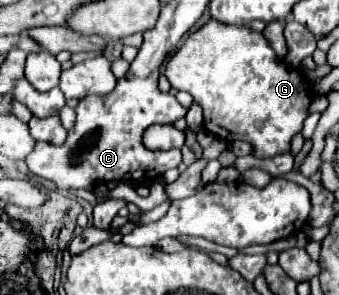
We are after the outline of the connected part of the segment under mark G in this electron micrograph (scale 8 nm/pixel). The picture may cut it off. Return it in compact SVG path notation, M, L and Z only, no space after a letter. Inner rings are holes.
M209 20L197 32L193 32L185 44L167 60L165 76L175 90L189 92L203 108L207 132L229 144L235 140L249 142L253 156L261 160L289 152L293 136L303 130L303 122L309 116L309 106L313 100L313 92L305 74L287 66L261 32L253 32L249 26L227 26L215 20Z

